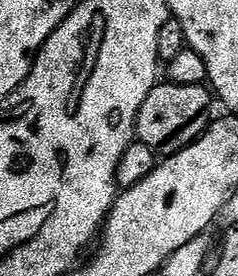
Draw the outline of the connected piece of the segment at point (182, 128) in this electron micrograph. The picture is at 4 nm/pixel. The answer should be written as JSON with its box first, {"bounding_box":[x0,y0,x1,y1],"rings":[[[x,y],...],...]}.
{"bounding_box":[134,80,212,156],"rings":[[[169,80],[155,84],[152,92],[148,92],[138,117],[134,120],[137,141],[148,144],[148,148],[152,148],[152,152],[159,156],[180,152],[188,144],[196,141],[210,125],[212,121],[210,98],[212,102],[211,91],[205,85],[189,86]]]}

